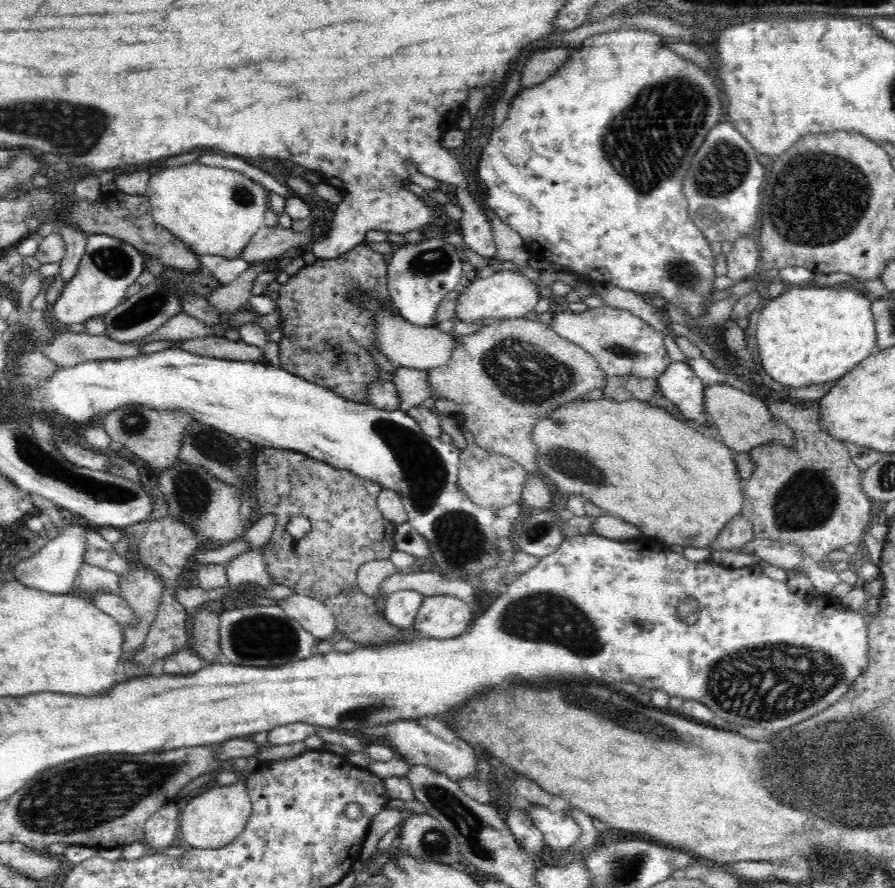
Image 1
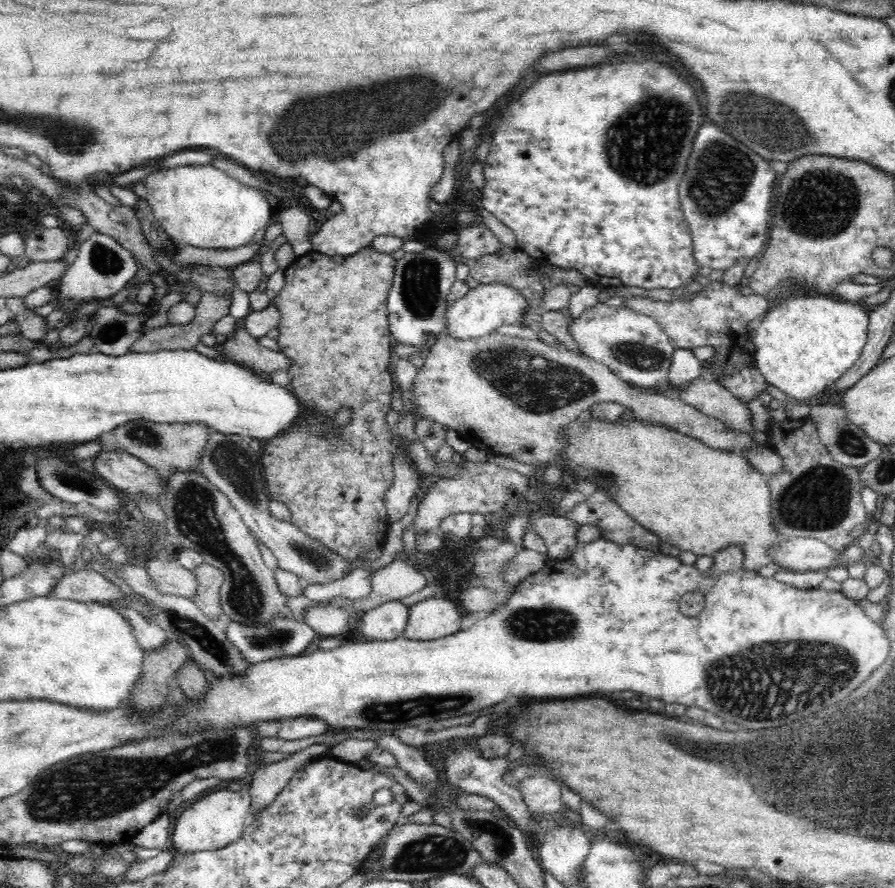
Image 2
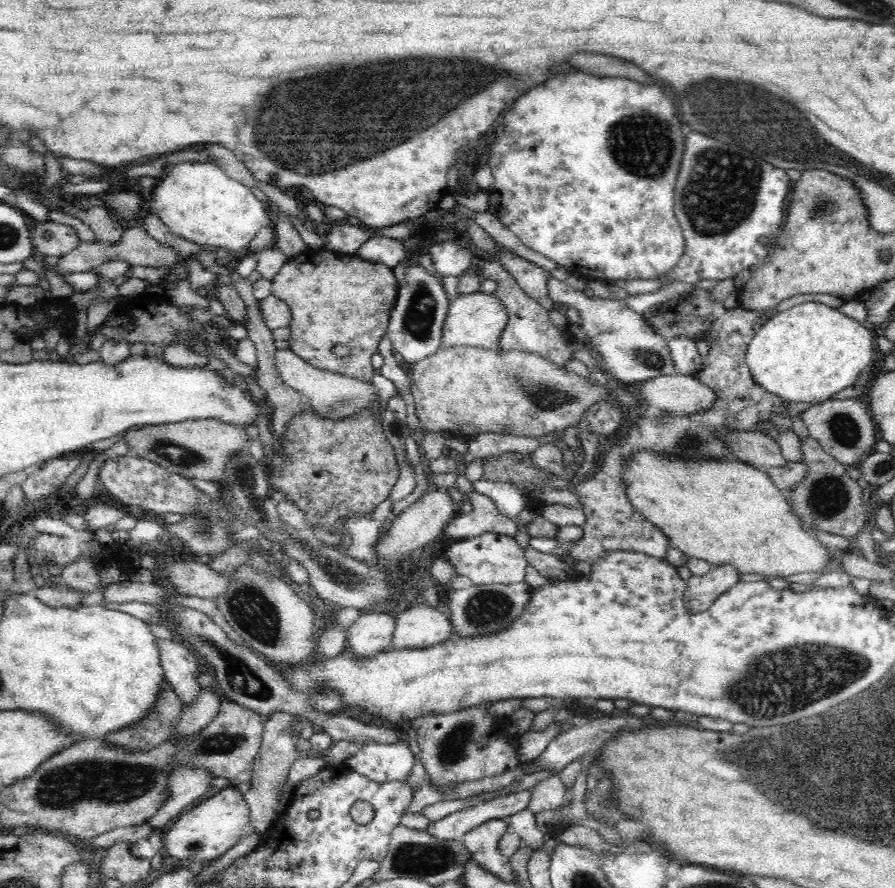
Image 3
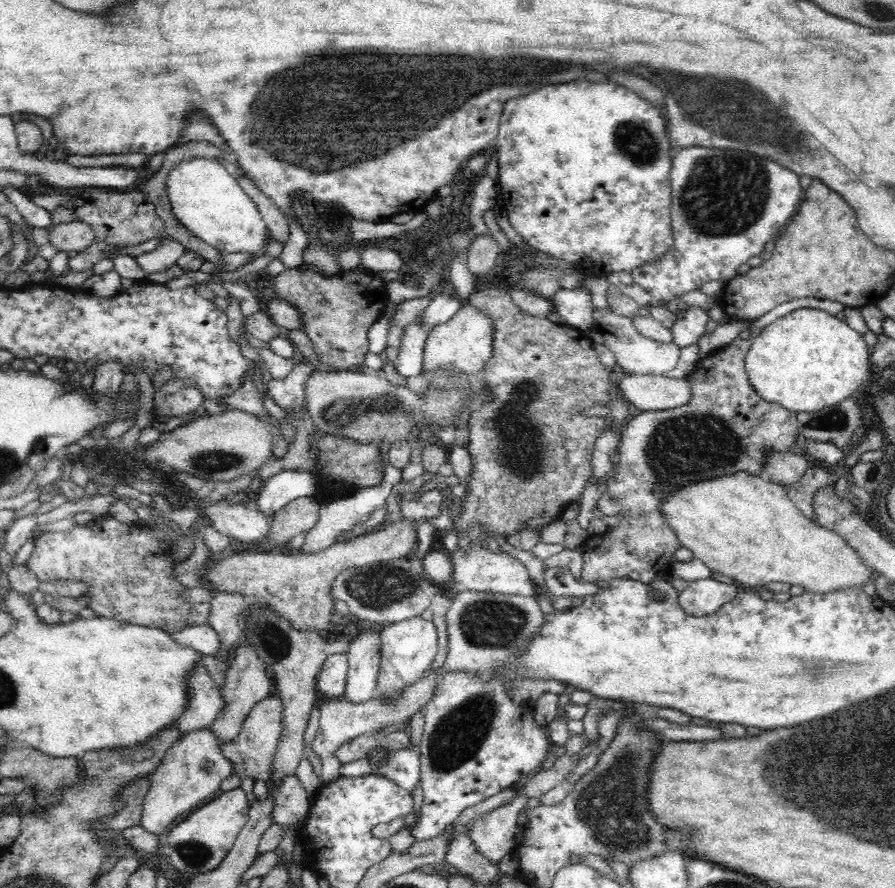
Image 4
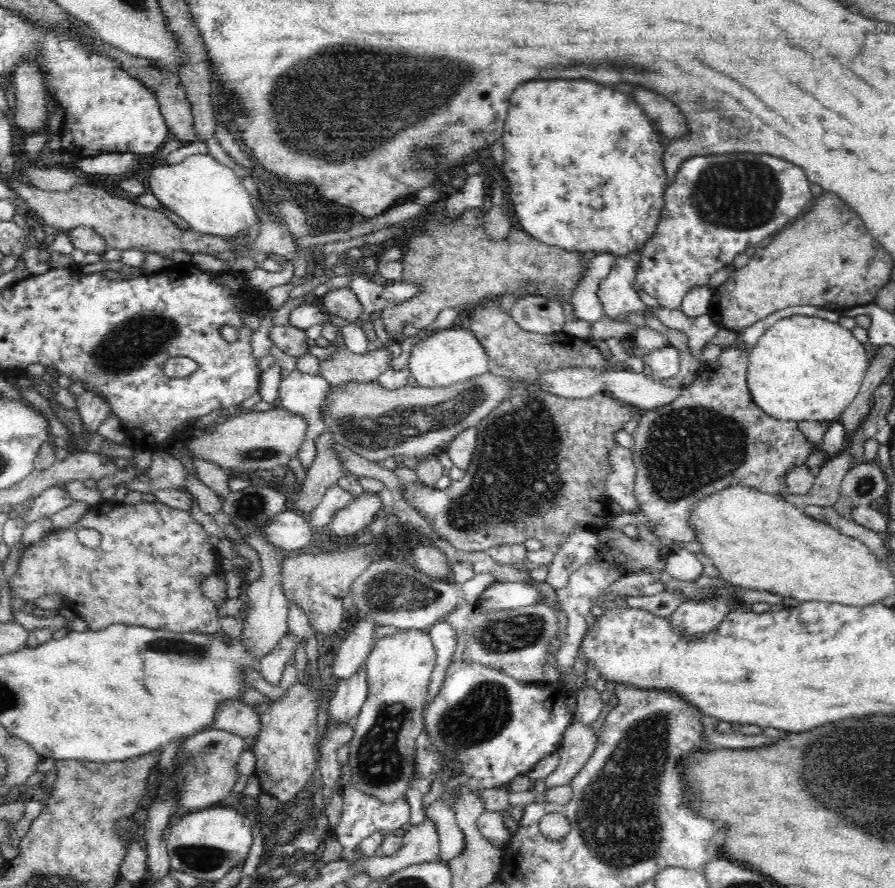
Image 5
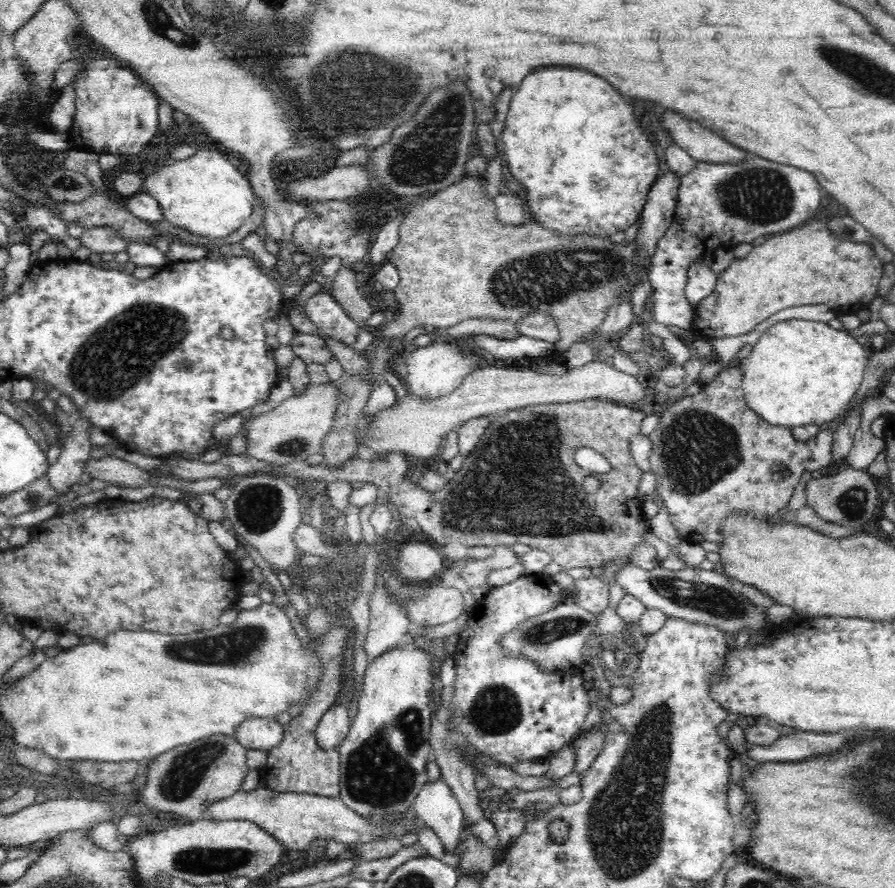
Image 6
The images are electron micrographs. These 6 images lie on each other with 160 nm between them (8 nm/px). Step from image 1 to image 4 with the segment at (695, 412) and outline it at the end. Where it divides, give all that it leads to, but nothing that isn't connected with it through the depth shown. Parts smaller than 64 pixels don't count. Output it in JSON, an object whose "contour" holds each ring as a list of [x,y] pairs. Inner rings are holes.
{"contour":[[[687,305],[686,310],[677,314],[677,319],[671,328],[673,343],[681,350],[690,344],[698,343],[706,330],[708,320],[708,315],[704,309]]]}

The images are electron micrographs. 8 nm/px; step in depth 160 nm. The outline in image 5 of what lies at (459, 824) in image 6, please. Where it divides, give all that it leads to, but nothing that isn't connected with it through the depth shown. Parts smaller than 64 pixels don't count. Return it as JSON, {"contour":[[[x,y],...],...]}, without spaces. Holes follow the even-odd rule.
{"contour":[[[438,798],[425,810],[425,817],[434,822],[436,829],[438,829],[438,838],[440,838],[438,859],[442,862],[449,862],[458,854],[462,854],[462,850],[466,846],[464,845],[466,837],[458,827],[455,811],[452,811],[452,807],[444,799]]]}

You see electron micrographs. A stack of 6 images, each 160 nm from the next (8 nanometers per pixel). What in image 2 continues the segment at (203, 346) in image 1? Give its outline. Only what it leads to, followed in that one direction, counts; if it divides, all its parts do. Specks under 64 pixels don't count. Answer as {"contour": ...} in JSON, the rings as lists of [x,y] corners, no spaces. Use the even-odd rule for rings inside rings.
{"contour":[[[244,318],[235,322],[235,337],[226,340],[224,344],[217,344],[213,355],[246,364],[254,372],[263,375],[288,371],[293,366],[292,360],[280,350],[270,350],[260,346],[259,342],[244,329]]]}

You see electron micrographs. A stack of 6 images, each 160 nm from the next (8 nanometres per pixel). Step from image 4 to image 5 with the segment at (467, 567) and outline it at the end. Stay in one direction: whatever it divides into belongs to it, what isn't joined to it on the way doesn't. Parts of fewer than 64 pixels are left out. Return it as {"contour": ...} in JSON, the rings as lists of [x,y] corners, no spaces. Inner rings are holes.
{"contour":[[[495,581],[484,590],[477,602],[483,610],[514,610],[538,604],[540,592],[532,584]]]}

